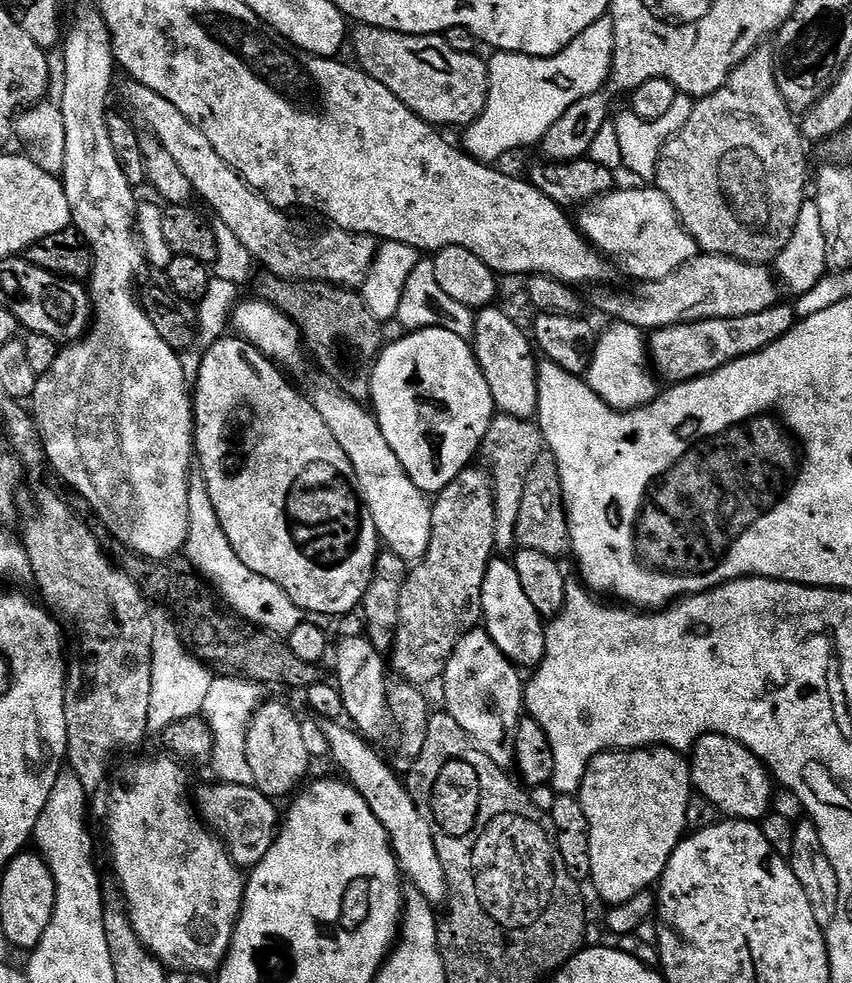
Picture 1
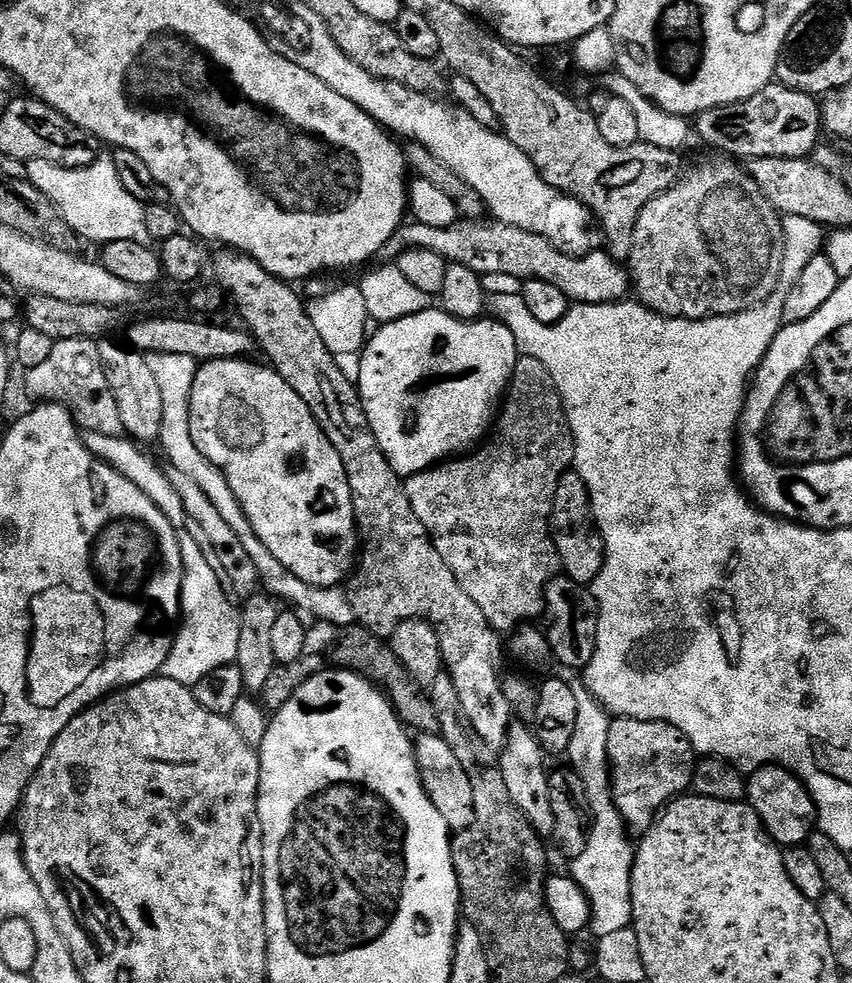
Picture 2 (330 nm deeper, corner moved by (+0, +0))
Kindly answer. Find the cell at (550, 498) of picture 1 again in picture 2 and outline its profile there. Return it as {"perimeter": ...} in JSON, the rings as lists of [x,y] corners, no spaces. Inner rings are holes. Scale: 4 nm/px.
{"perimeter":[[[570,470],[558,482],[558,490],[552,507],[552,541],[560,555],[563,575],[585,586],[591,585],[604,565],[604,540],[597,532],[592,518],[592,503],[588,501],[586,482],[574,470]]]}

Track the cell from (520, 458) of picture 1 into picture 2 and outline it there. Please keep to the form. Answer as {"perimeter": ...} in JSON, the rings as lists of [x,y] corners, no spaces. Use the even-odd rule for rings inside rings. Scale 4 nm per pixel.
{"perimeter":[[[520,356],[512,371],[512,382],[506,389],[502,407],[498,412],[498,419],[495,421],[486,443],[477,447],[471,454],[449,459],[447,462],[437,464],[435,468],[427,468],[425,472],[407,477],[404,489],[410,498],[410,506],[414,506],[414,514],[418,518],[418,522],[422,522],[422,526],[426,526],[428,537],[434,542],[438,554],[442,554],[442,562],[446,562],[446,566],[450,566],[450,570],[454,570],[454,578],[458,578],[458,586],[462,586],[462,590],[466,590],[466,594],[470,594],[470,598],[474,598],[474,603],[482,609],[482,614],[486,614],[490,626],[501,634],[515,633],[521,626],[527,625],[529,622],[536,622],[534,621],[536,619],[539,621],[543,617],[544,591],[548,583],[561,571],[560,555],[556,549],[556,543],[552,541],[552,507],[558,490],[558,482],[575,463],[576,443],[564,413],[564,403],[554,386],[554,378],[550,378],[550,370],[546,370],[546,366],[542,366],[542,362],[538,362],[538,358]]]}

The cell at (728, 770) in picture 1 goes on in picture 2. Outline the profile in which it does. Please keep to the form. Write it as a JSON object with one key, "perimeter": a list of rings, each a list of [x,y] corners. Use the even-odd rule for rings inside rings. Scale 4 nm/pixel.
{"perimeter":[[[765,764],[747,777],[748,795],[746,803],[760,815],[764,831],[785,849],[807,845],[818,828],[818,813],[812,795],[793,772],[779,764]]]}

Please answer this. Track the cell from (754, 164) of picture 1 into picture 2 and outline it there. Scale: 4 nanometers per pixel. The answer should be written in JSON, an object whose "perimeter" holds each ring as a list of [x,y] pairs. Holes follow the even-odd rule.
{"perimeter":[[[716,159],[720,160],[708,160],[705,164],[698,165],[693,172],[685,171],[676,181],[676,185],[663,192],[661,196],[656,196],[646,205],[634,226],[632,249],[628,255],[626,267],[631,287],[634,289],[635,299],[639,303],[645,304],[652,312],[684,320],[705,320],[707,316],[729,316],[735,312],[745,312],[758,307],[762,302],[766,302],[766,298],[770,298],[770,294],[778,286],[778,278],[782,274],[782,258],[784,257],[784,235],[782,234],[784,221],[776,208],[770,206],[770,202],[762,194],[762,190],[758,190],[758,182],[754,182],[752,175],[735,159]]]}

